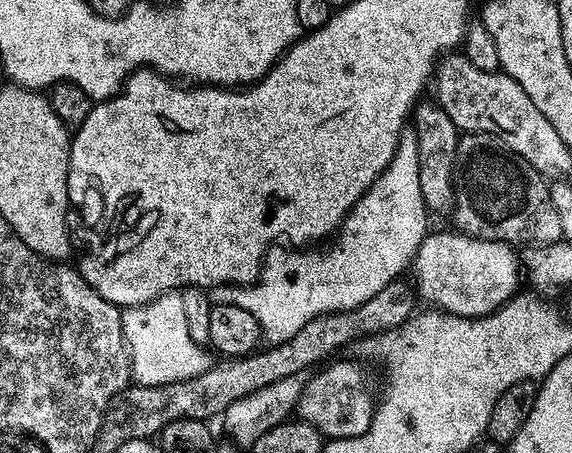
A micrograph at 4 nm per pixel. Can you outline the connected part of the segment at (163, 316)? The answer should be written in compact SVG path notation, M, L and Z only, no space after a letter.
M178 291L166 292L148 304L138 304L136 308L124 308L122 314L123 339L135 384L161 386L178 380L192 380L209 366L208 351L189 338L185 302Z

